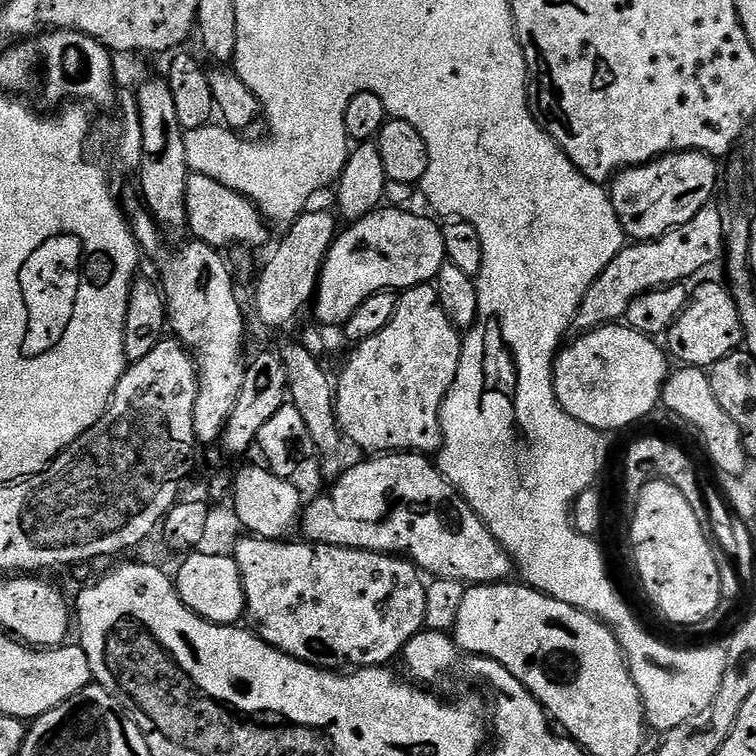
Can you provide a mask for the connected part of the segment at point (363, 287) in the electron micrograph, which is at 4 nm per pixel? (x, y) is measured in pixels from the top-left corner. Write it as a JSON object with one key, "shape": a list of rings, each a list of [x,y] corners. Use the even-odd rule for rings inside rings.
{"shape":[[[386,207],[351,221],[348,229],[345,232],[343,229],[332,241],[314,297],[314,309],[321,325],[344,325],[370,294],[432,284],[440,275],[448,259],[441,225],[412,212]]]}

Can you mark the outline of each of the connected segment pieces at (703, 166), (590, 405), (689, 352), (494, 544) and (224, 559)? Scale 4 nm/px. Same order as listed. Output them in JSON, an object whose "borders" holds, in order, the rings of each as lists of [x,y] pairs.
{"borders":[[[[670,152],[649,164],[617,172],[610,181],[610,195],[625,237],[636,242],[658,240],[670,230],[690,222],[702,206],[713,203],[716,164],[717,161],[704,152]]],[[[617,322],[605,324],[603,328],[593,328],[580,334],[571,344],[561,347],[554,365],[556,381],[556,397],[558,402],[578,422],[595,428],[601,434],[609,434],[615,428],[628,428],[639,422],[643,416],[648,416],[661,403],[664,382],[670,375],[669,357],[665,349],[660,348],[655,339],[638,330],[629,328],[627,323]]],[[[700,284],[694,288],[688,305],[668,329],[666,348],[673,361],[680,360],[676,362],[689,368],[708,370],[743,345],[744,331],[738,318],[738,306],[734,306],[731,291],[720,284]]],[[[401,450],[399,452],[389,452],[387,454],[376,454],[371,458],[364,458],[361,464],[356,464],[353,468],[345,467],[335,480],[327,485],[321,496],[316,496],[312,501],[305,503],[302,508],[302,528],[304,524],[305,541],[314,544],[329,544],[339,548],[361,548],[367,552],[387,552],[396,554],[409,559],[417,568],[423,570],[429,577],[439,579],[454,579],[463,581],[465,585],[475,586],[477,584],[499,584],[509,579],[508,575],[513,575],[514,565],[512,557],[505,552],[504,547],[494,538],[494,534],[482,522],[482,518],[477,512],[460,497],[460,491],[449,482],[446,477],[440,473],[439,467],[432,464],[427,455],[421,454],[415,450]]],[[[200,551],[185,555],[181,559],[185,560],[181,562],[180,569],[174,572],[176,593],[179,594],[180,601],[191,612],[198,614],[203,620],[210,621],[211,624],[239,625],[244,620],[246,598],[235,559],[231,555],[219,556],[216,552]]]]}

